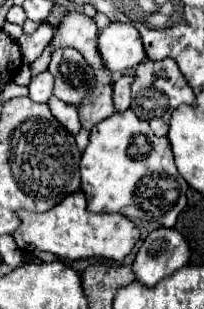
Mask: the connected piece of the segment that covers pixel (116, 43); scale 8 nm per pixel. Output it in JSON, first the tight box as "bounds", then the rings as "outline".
{"bounds":[98,22,146,72],"outline":[[[112,22],[100,30],[98,50],[110,72],[128,72],[146,60],[142,38],[132,24]]]}

